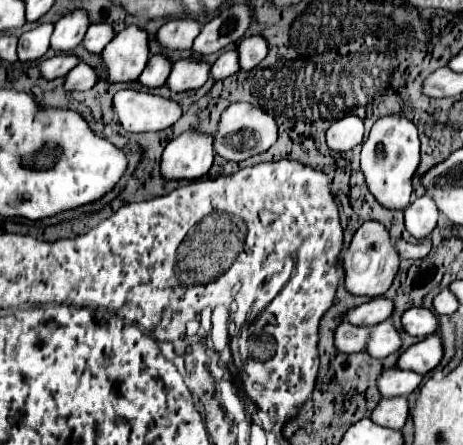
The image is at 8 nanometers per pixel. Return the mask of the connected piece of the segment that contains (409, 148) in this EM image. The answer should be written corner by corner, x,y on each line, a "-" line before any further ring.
400,114
382,116
372,126
360,152
360,168
364,174
366,188
376,198
376,202
386,210
404,210
410,204
412,176
418,168
418,162
420,162
420,140
416,126

